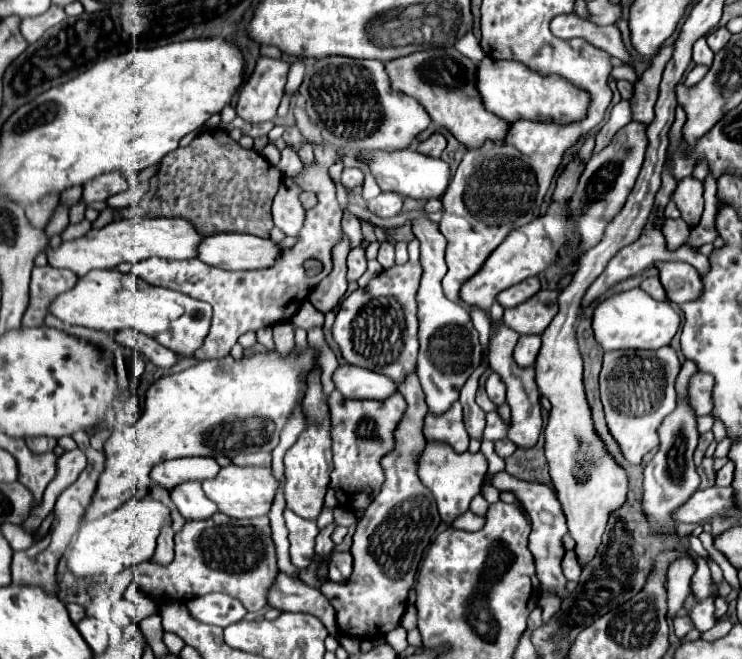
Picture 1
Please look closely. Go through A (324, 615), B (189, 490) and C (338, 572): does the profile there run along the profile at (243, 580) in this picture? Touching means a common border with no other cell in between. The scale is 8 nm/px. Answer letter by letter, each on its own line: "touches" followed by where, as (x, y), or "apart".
A: touches (269, 587)
B: touches (202, 518)
C: apart

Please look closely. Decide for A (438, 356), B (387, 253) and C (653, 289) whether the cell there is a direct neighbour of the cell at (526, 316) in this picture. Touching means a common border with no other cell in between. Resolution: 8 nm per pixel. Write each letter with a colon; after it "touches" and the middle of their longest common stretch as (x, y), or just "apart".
A: apart
B: apart
C: apart

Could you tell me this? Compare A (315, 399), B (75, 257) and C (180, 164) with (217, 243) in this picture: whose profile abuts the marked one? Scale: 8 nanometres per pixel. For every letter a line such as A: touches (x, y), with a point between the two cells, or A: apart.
A: apart
B: touches (198, 247)
C: touches (237, 232)

